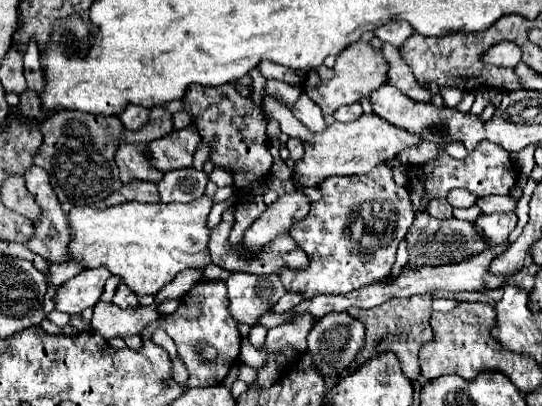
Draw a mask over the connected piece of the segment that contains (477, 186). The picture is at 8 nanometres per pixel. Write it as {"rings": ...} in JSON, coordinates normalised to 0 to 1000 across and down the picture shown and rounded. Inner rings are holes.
{"rings":[[[893,345],[856,394],[841,394],[827,379],[812,379],[804,394],[786,399],[782,409],[756,409],[749,419],[749,433],[753,433],[749,463],[760,478],[760,498],[771,522],[782,522],[786,502],[797,488],[823,488],[823,478],[834,463],[856,463],[882,488],[900,483],[900,478],[923,478],[923,483],[941,478],[941,468],[952,453],[956,424],[948,414],[937,374],[926,369],[926,360]]]}

